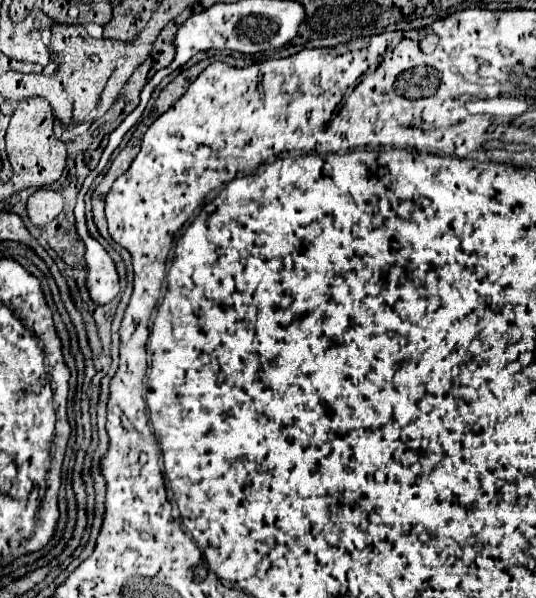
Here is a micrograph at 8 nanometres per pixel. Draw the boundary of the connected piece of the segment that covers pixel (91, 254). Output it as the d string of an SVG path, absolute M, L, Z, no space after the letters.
M82 192L78 196L74 216L76 216L76 234L86 246L84 262L86 262L86 288L88 288L90 300L96 306L104 306L120 292L120 284L118 284L118 274L110 254L86 230Z

